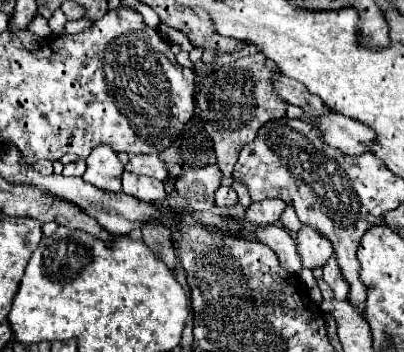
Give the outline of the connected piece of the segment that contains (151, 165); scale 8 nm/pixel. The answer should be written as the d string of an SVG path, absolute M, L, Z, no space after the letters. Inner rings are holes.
M137 154L137 156L129 156L129 162L125 164L125 170L133 172L133 174L141 174L141 176L151 176L157 180L167 180L167 166L161 162L161 158L157 154Z

